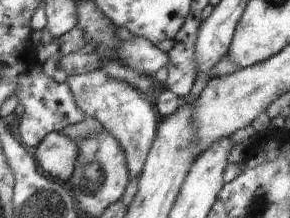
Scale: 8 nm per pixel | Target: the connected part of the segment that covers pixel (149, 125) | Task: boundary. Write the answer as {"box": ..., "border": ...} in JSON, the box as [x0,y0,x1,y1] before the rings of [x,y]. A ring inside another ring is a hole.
{"box":[67,69,160,182],"border":[[[87,69],[87,73],[68,76],[67,85],[76,106],[86,115],[97,119],[112,134],[124,151],[129,182],[142,172],[149,150],[157,133],[160,116],[151,102],[130,84],[111,79],[101,69]]]}

